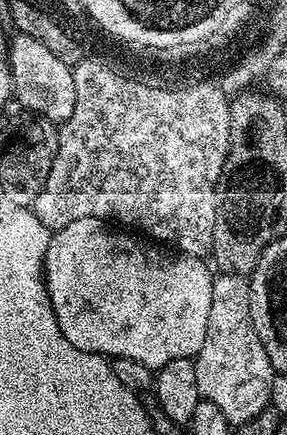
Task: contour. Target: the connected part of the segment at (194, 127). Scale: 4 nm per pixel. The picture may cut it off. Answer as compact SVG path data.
M86 60L76 64L72 74L76 88L74 115L70 115L70 119L59 126L60 138L54 141L52 165L47 166L48 174L44 180L44 186L36 197L34 212L38 219L49 230L55 231L74 223L74 219L97 217L102 222L115 223L120 227L133 225L137 229L135 230L137 234L145 233L148 239L155 239L157 242L169 241L170 244L177 245L180 248L177 250L184 255L204 255L204 252L209 252L212 249L212 233L215 231L216 189L212 183L216 180L220 169L219 160L224 153L225 125L228 124L228 112L217 88L213 88L212 85L200 85L200 89L188 89L188 93L160 93L160 89L144 89L144 85L132 85L132 81L120 81L120 77L112 77L108 69L100 69L100 65L90 65Z

